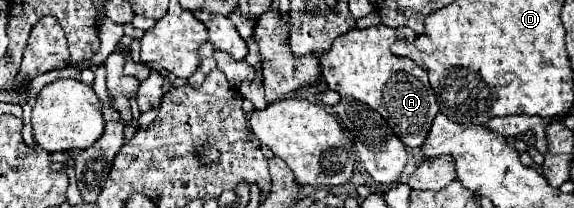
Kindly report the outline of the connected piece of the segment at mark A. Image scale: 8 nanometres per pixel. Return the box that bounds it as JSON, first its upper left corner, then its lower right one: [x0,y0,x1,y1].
[320,25,438,148]

